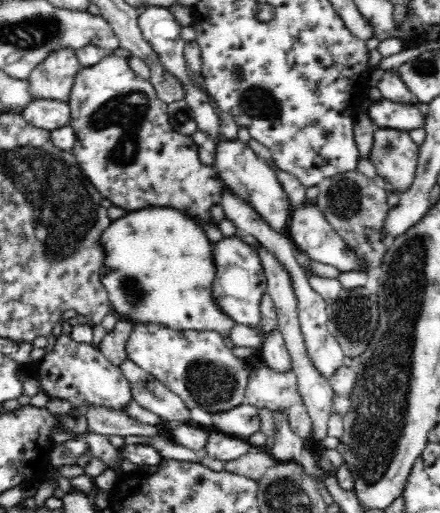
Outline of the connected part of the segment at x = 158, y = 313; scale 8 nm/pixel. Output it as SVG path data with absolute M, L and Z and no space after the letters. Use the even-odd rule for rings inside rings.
M147 207L139 210L131 210L127 213L127 217L115 221L107 231L103 231L101 235L101 243L103 244L103 251L105 260L102 268L101 282L107 291L109 302L111 303L111 311L119 319L129 321L134 324L149 324L170 328L176 331L215 331L222 337L223 342L227 347L234 348L231 332L237 323L229 316L216 302L214 295L214 284L217 278L215 250L213 250L213 242L209 240L207 231L197 222L196 218L190 216L187 212L179 211L170 207Z

